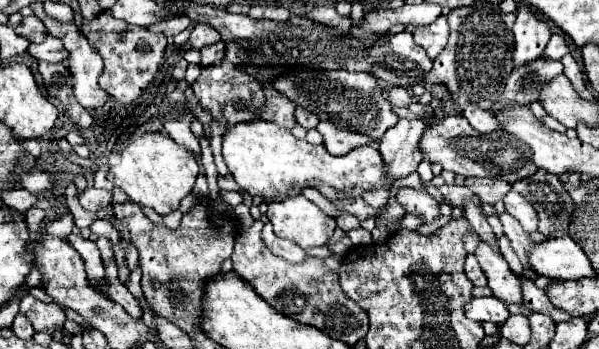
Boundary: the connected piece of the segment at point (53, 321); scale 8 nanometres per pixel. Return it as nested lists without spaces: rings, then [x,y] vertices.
[[[25,295],[21,299],[19,311],[33,323],[35,331],[43,331],[43,333],[63,331],[63,323],[67,321],[65,309],[59,303],[43,303],[31,295]]]

